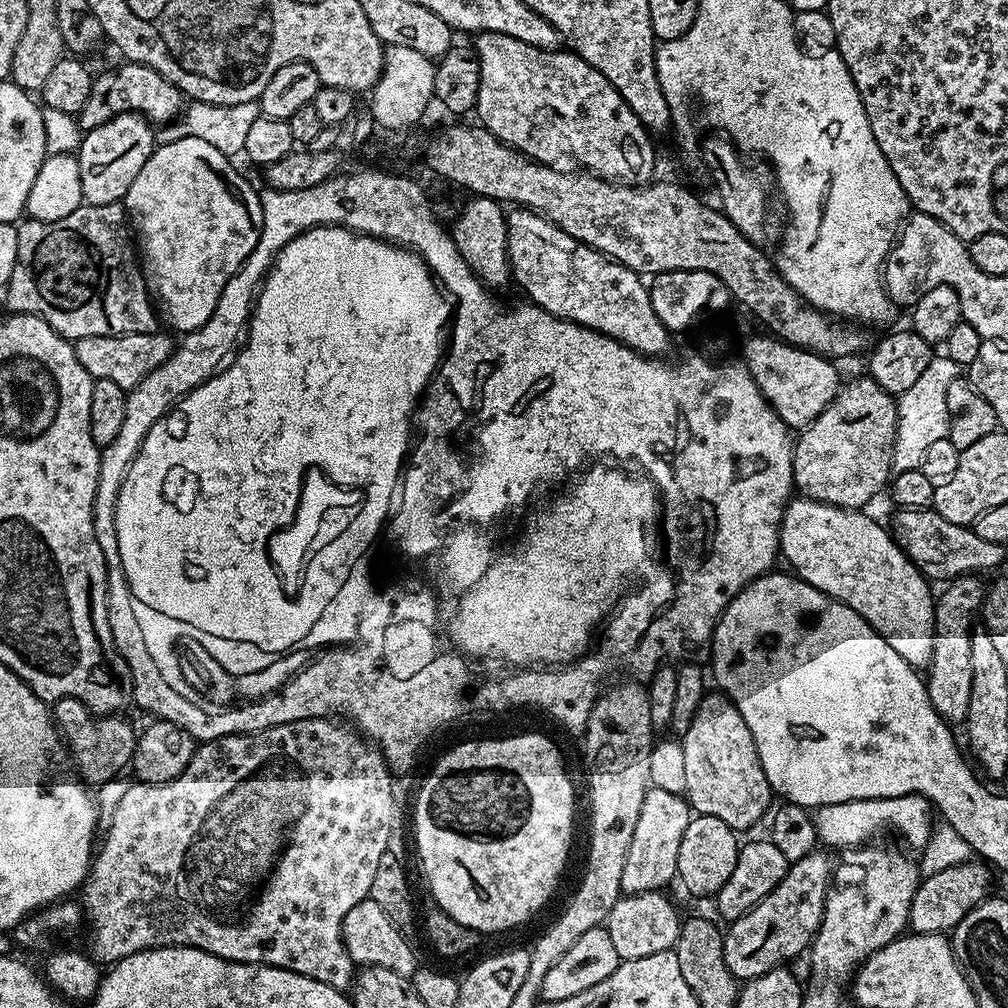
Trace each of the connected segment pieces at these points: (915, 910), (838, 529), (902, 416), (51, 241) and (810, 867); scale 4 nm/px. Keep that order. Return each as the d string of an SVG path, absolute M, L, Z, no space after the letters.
M965 862L958 866L950 866L940 870L938 874L924 876L920 881L918 890L910 904L910 918L908 923L913 933L941 934L951 933L952 929L974 910L974 906L981 904L989 895L988 871L989 865L984 862Z
M793 498L788 502L788 508L784 511L784 517L780 523L780 552L786 559L792 563L791 571L799 576L810 586L814 586L818 590L822 590L828 596L832 596L836 600L841 600L846 606L850 606L863 620L875 630L882 638L886 638L886 642L890 642L890 646L894 646L894 650L898 650L898 654L902 654L902 658L906 658L906 662L910 662L910 666L917 670L927 669L928 663L932 661L932 651L934 650L934 634L936 633L936 600L934 592L930 587L929 581L916 568L916 565L909 560L908 555L902 551L900 545L896 543L891 531L887 527L884 528L876 520L868 517L869 513L864 510L853 510L851 508L835 508L832 504L823 504L817 500L807 498Z
M936 354L913 386L899 393L896 400L895 444L891 456L892 476L923 467L928 450L947 439L949 411L946 405L946 386L959 379L963 372L962 364L954 362L949 356Z
M123 203L119 204L81 204L73 213L67 214L58 221L38 221L31 218L25 219L17 227L18 254L14 262L12 277L8 280L6 294L8 294L8 304L13 313L24 312L27 316L37 316L42 318L55 330L59 336L64 337L69 342L75 342L82 338L91 336L121 336L122 334L146 334L157 331L158 313L153 305L151 296L148 295L148 284L144 280L141 261L138 259L137 249L134 247L134 240L128 237L130 232L130 220L126 215Z
M817 850L806 854L806 858L791 861L788 872L746 914L742 914L738 919L731 921L724 932L724 953L726 954L726 966L730 966L730 974L734 974L737 981L747 982L766 974L770 970L787 965L787 960L795 958L799 952L807 953L812 940L816 937L816 932L820 928L828 890L832 883L832 873L834 871L833 861L828 861L829 853L824 850Z

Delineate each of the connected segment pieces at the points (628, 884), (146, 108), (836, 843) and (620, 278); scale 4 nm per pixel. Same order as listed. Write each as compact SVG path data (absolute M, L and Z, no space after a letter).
M649 787L648 793L642 798L642 810L638 810L638 826L634 826L634 838L630 838L630 850L626 854L626 866L622 866L621 893L633 896L639 892L658 892L667 889L667 884L677 879L678 850L686 826L690 825L694 813L684 796L670 794L670 790L658 790Z
M131 62L121 63L121 68L112 68L95 77L90 90L90 98L86 98L86 106L78 113L78 123L81 129L87 130L94 126L102 126L110 118L123 112L138 112L153 125L163 126L175 121L182 112L182 94L171 84L145 64Z
M906 794L894 798L878 798L877 800L851 800L850 802L838 802L837 804L825 804L823 808L817 808L814 812L816 821L816 839L821 845L829 849L861 847L873 839L875 832L884 832L889 828L897 832L910 847L923 850L928 845L928 839L934 831L934 806L924 796Z
M513 207L507 213L508 219L508 263L510 276L513 281L520 283L531 303L542 310L554 314L559 320L569 320L575 324L586 326L590 330L600 332L603 336L614 338L617 345L631 350L641 356L653 358L663 357L668 348L670 331L659 321L654 308L651 306L649 285L641 273L622 266L609 256L603 256L598 250L578 242L578 238L570 238L566 230L554 226L544 216L533 212L530 208Z

